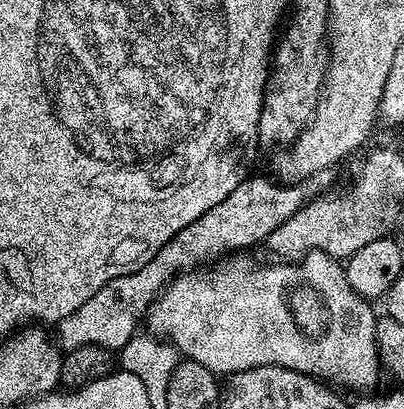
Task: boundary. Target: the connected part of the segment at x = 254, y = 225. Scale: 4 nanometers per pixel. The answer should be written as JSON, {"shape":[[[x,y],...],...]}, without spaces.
{"shape":[[[255,177],[244,178],[237,188],[233,188],[233,192],[229,192],[229,196],[225,196],[225,200],[213,204],[209,212],[197,216],[189,228],[181,228],[181,232],[177,232],[177,236],[173,236],[173,240],[169,240],[161,252],[151,254],[137,272],[129,276],[117,276],[117,280],[109,280],[101,292],[93,292],[93,296],[89,296],[89,300],[85,300],[77,312],[65,316],[65,320],[57,324],[58,345],[64,351],[86,346],[100,346],[112,352],[122,350],[140,329],[155,299],[172,280],[181,274],[206,267],[222,259],[228,252],[243,252],[246,246],[266,243],[267,237],[278,226],[285,224],[289,216],[306,206],[312,197],[310,181],[280,184],[278,181],[275,183],[267,178]]]}

